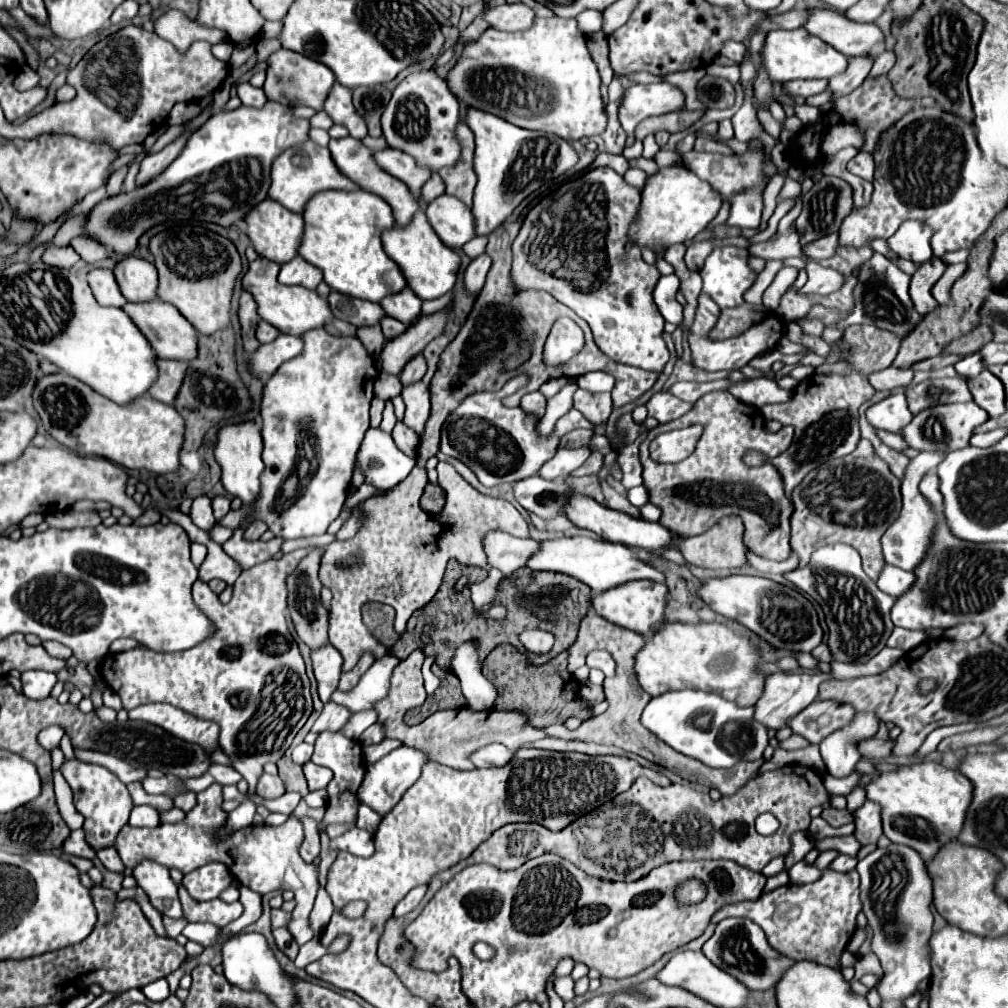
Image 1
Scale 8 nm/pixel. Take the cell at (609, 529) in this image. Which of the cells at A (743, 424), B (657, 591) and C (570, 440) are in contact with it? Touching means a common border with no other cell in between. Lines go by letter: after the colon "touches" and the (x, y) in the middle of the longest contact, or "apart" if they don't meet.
A: touches (670, 529)
B: apart
C: apart

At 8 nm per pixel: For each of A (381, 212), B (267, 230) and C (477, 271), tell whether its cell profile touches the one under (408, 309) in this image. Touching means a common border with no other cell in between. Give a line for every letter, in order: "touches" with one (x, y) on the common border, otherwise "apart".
A: touches (392, 293)
B: apart
C: apart

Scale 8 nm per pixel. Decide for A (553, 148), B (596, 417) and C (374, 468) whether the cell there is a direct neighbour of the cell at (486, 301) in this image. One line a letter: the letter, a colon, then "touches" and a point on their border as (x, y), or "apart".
A: touches (496, 227)
B: touches (611, 399)
C: touches (402, 450)

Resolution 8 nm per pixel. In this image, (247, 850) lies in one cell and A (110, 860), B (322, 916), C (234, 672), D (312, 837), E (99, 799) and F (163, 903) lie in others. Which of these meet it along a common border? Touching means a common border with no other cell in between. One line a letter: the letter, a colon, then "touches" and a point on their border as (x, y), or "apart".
A: touches (119, 856)
B: touches (310, 913)
C: touches (239, 829)
D: touches (301, 842)
E: touches (118, 833)
F: touches (154, 862)

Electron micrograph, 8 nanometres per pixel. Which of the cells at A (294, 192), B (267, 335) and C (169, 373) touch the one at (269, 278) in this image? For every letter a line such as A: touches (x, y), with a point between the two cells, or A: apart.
A: apart
B: touches (271, 324)
C: apart

